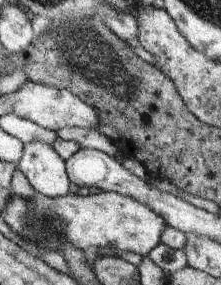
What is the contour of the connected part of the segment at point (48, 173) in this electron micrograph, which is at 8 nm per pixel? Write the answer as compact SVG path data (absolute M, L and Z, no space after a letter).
M32 141L23 148L17 169L21 171L36 192L49 198L69 194L70 180L65 161L43 141Z

